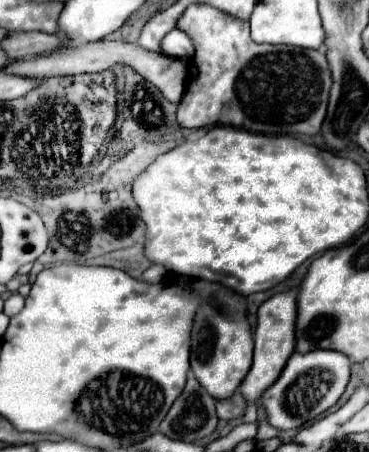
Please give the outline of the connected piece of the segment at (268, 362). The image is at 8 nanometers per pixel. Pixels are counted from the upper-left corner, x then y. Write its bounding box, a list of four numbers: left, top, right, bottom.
[241,289,297,401]

